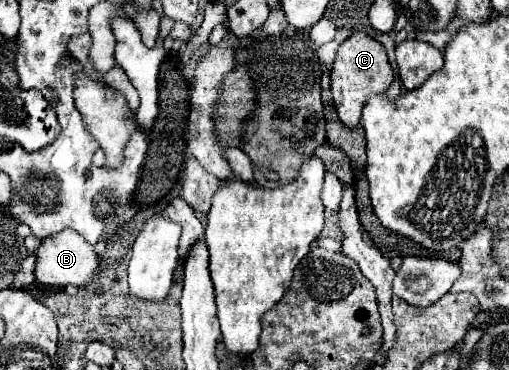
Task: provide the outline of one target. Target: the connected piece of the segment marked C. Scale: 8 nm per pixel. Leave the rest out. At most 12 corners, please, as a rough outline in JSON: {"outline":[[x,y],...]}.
{"outline":[[354,31],[330,79],[338,117],[360,123],[366,95],[394,81],[384,45]]}

